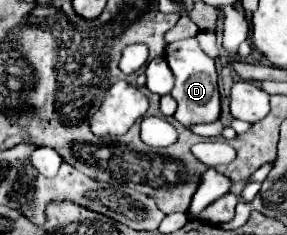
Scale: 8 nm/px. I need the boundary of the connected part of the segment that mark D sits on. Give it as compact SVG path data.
M184 39L184 41L170 43L166 47L166 61L176 77L176 85L170 93L177 103L177 110L173 117L188 129L198 123L218 121L218 117L220 117L220 91L218 91L218 75L216 75L214 59L210 59L198 47L196 39Z

